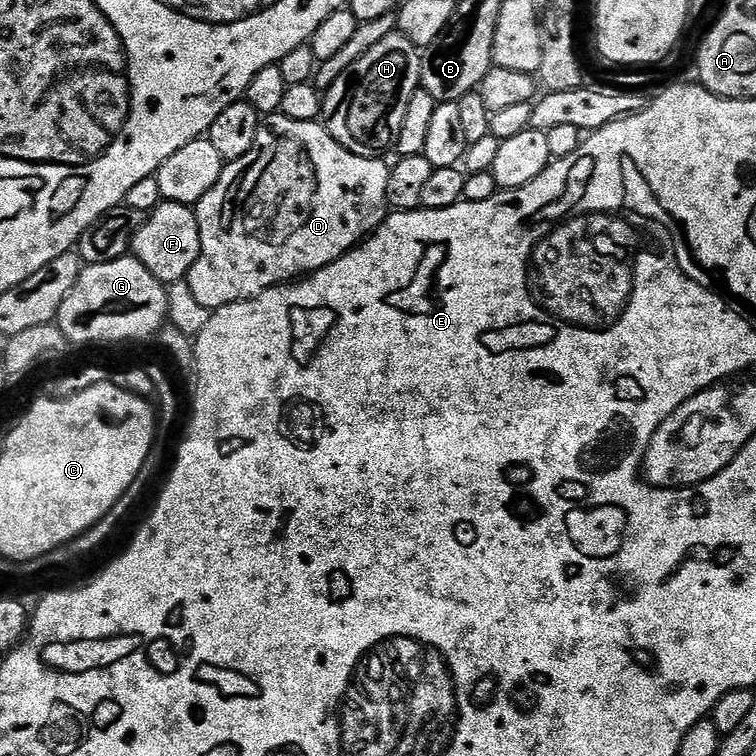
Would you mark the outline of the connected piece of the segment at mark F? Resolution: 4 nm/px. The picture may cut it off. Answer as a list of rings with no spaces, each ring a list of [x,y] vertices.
[[[161,202],[154,211],[147,213],[144,224],[134,234],[130,252],[165,286],[185,279],[200,253],[200,231],[195,211],[187,204]]]

